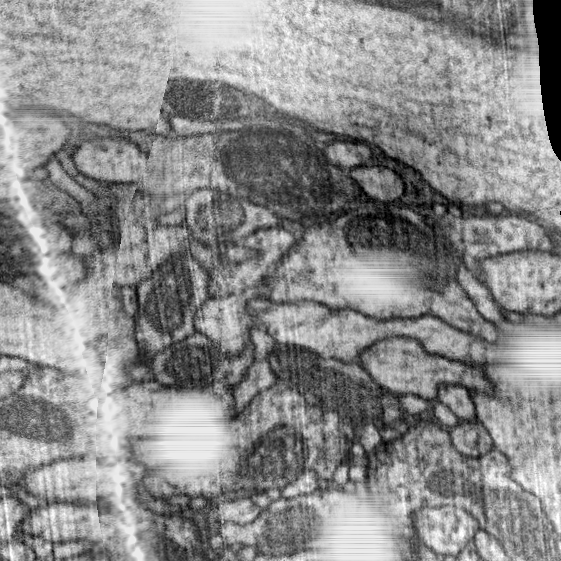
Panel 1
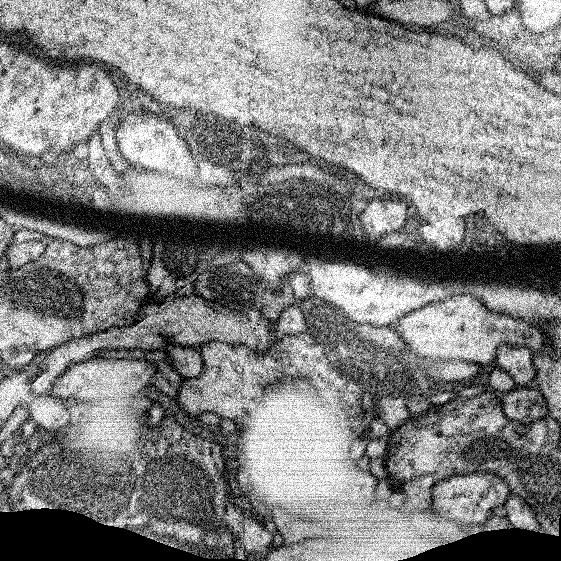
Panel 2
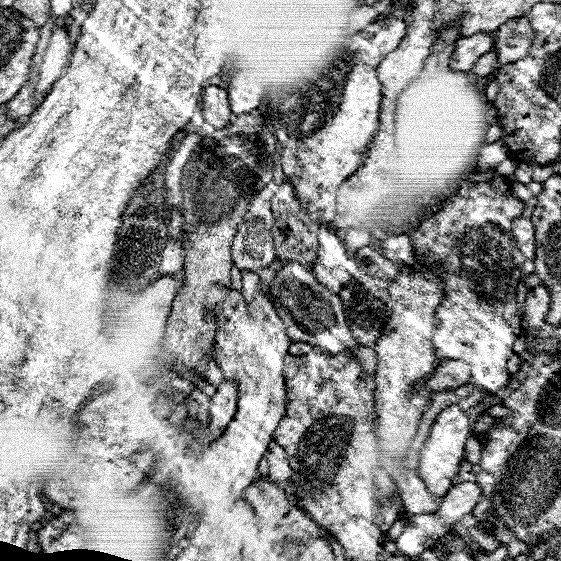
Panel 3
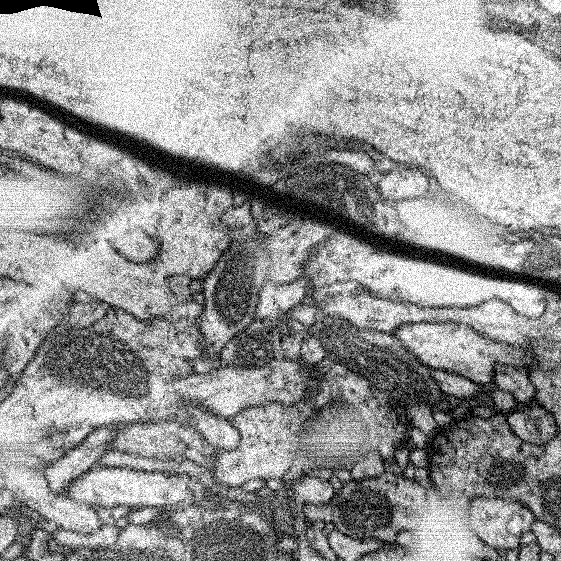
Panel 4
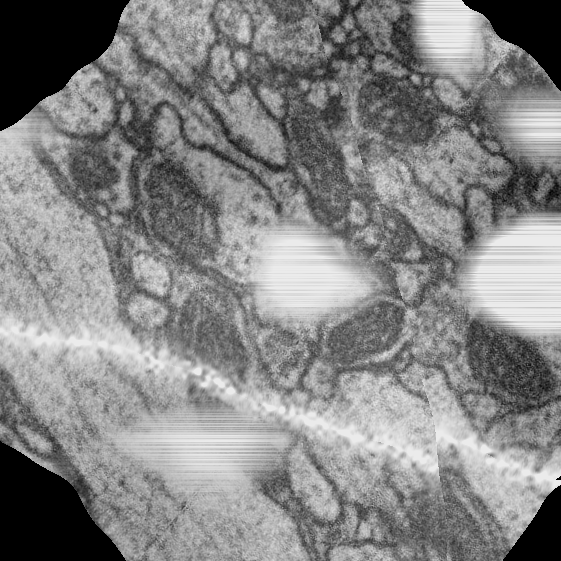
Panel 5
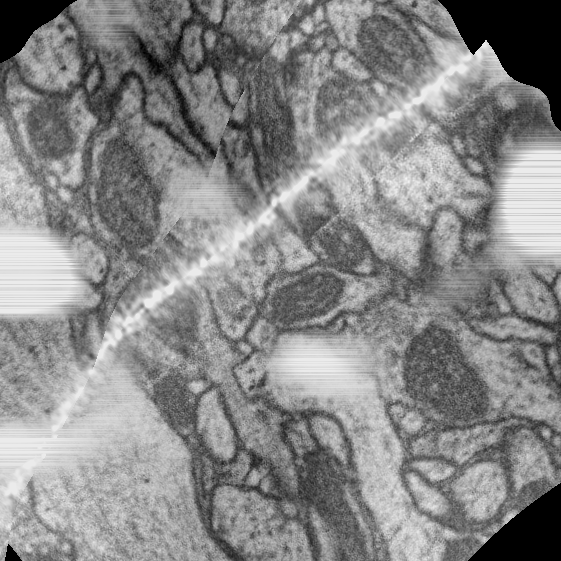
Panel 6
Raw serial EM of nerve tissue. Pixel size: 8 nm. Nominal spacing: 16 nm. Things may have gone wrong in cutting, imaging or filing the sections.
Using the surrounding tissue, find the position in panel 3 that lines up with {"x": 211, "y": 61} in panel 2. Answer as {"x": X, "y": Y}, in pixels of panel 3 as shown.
{"x": 54, "y": 264}

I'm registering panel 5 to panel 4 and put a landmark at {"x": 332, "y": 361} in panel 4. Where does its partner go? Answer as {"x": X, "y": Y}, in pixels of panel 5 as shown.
{"x": 351, "y": 188}

